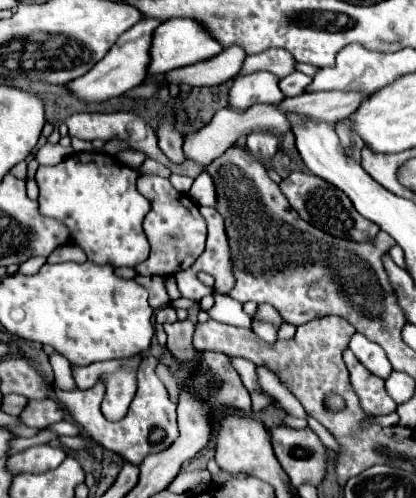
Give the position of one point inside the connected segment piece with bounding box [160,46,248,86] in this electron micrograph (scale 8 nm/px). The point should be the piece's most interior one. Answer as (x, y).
(227, 64)

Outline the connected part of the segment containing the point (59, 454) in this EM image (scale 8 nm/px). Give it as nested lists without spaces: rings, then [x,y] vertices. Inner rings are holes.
[[[32,446],[20,454],[10,456],[6,466],[8,466],[8,472],[12,476],[24,474],[24,472],[42,474],[42,472],[58,468],[64,462],[64,458],[66,458],[64,450],[50,448],[50,446]]]

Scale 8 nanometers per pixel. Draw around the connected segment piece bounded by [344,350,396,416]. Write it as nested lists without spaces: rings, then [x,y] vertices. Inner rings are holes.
[[[344,350],[344,362],[350,370],[352,386],[368,414],[380,416],[380,414],[390,414],[396,410],[396,402],[388,396],[382,378],[374,376],[368,368],[364,368],[350,350]]]

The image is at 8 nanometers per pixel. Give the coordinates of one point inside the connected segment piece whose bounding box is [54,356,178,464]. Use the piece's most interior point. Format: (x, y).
(150, 426)

